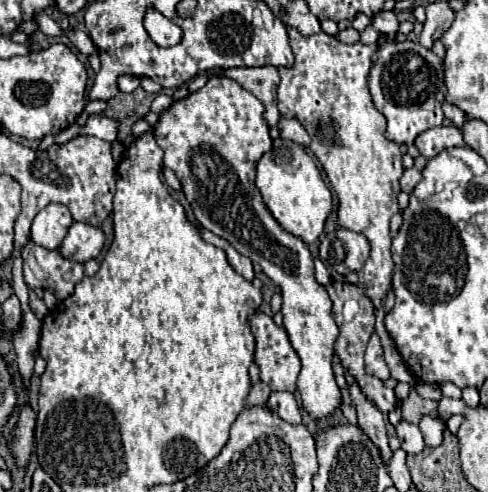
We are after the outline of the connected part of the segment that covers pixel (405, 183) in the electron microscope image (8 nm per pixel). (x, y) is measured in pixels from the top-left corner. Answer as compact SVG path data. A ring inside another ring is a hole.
M415 166L413 168L407 168L403 172L403 176L401 176L401 190L407 192L407 194L411 194L411 190L417 186L419 180L421 180L421 172Z

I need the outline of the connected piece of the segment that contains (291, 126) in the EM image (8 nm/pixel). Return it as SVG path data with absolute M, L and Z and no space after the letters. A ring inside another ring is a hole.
M281 118L277 128L279 128L279 136L283 140L291 140L291 142L297 142L301 146L309 146L309 136L307 136L305 128L295 118L291 118L291 120Z

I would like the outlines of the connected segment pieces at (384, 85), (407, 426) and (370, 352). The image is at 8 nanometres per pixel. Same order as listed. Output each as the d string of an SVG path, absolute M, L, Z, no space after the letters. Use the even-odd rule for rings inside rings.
M387 42L375 52L369 72L369 92L375 108L387 118L385 136L397 144L413 144L413 140L443 122L443 64L441 58L419 42Z
M399 420L399 424L395 426L395 432L397 432L399 440L401 440L401 448L407 454L419 454L425 448L423 434L421 434L417 424L411 424L407 420Z
M373 332L371 334L371 340L367 344L367 350L365 350L365 366L367 366L367 372L381 378L383 382L391 376L389 374L389 366L383 358L383 346L381 346L381 340L379 336Z

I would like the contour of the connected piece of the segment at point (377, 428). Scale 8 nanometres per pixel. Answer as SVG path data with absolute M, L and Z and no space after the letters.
M345 374L347 378L347 384L349 384L349 396L353 400L353 404L357 406L357 416L359 416L359 428L369 436L369 440L379 448L381 452L381 458L383 458L383 464L389 466L389 460L393 458L393 450L389 448L387 444L387 430L385 430L385 422L383 422L383 416L381 412L377 410L375 404L371 404L361 388L357 386L357 382Z

